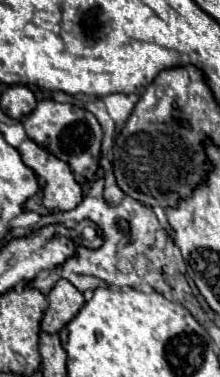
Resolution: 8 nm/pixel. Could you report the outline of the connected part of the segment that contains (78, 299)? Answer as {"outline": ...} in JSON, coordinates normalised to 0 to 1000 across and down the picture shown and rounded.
{"outline":[[[268,740],[259,756],[214,782],[223,814],[205,825],[205,841],[186,851],[186,873],[205,883],[268,883],[386,809],[377,777],[359,777],[314,745]]]}

